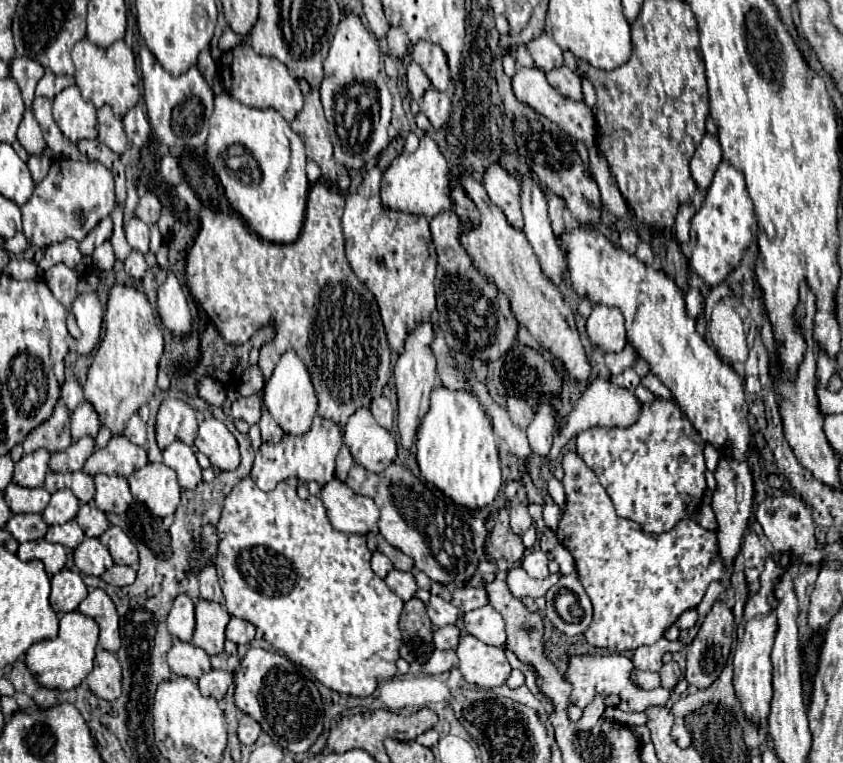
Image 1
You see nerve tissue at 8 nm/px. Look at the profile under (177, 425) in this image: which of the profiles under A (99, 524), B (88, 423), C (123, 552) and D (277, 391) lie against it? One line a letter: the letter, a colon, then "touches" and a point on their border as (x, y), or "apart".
A: apart
B: apart
C: apart
D: apart

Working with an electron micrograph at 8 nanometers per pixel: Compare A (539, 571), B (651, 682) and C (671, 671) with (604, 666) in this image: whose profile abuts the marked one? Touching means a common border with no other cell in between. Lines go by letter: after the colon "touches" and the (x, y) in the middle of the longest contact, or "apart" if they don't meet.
A: apart
B: touches (641, 686)
C: touches (665, 688)

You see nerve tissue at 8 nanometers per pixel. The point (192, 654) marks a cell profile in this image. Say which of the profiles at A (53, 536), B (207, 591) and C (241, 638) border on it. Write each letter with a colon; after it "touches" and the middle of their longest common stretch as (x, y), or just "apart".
A: apart
B: apart
C: apart

